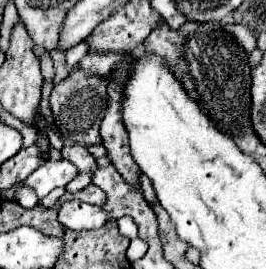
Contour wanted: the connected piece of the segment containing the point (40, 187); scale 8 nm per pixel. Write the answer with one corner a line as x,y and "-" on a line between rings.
49,158
45,164
41,164
41,166
25,180
25,184
29,184
29,186
37,192
37,198
41,200
41,198
47,196
53,188
69,184
75,176
77,176
75,164
71,164
71,162
65,160
65,158
61,158
61,160

